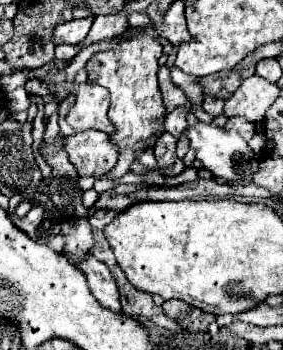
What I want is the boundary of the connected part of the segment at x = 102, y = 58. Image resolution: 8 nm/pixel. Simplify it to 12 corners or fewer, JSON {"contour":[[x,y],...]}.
{"contour":[[155,27],[87,61],[111,93],[111,143],[155,141],[165,105]]}

